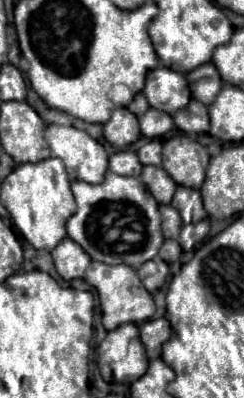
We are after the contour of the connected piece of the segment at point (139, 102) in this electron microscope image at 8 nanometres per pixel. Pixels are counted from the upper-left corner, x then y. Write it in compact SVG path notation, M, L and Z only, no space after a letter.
M139 93L139 95L135 95L135 99L127 105L127 109L131 109L131 113L135 113L137 117L141 117L147 109L149 109L149 105L147 105L147 99L143 97L143 93Z

